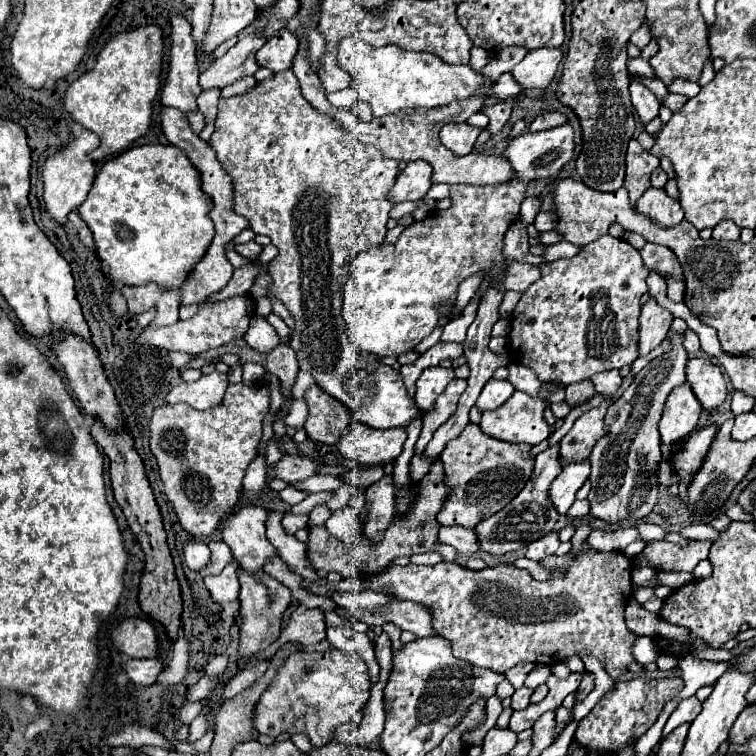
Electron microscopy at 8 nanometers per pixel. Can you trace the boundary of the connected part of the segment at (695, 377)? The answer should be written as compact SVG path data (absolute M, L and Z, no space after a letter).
M693 358L685 366L687 382L705 410L719 408L727 396L723 370L709 358Z

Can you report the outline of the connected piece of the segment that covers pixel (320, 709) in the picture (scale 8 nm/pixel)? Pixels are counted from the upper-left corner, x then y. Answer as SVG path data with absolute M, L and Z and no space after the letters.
M337 648L325 652L297 652L279 666L277 676L261 694L253 712L253 724L259 734L273 738L281 732L303 732L309 736L311 744L319 748L333 740L339 724L353 722L357 728L361 726L371 686L367 664L359 654Z

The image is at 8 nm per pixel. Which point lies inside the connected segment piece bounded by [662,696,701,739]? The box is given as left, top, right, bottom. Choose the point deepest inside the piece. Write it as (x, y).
(689, 708)

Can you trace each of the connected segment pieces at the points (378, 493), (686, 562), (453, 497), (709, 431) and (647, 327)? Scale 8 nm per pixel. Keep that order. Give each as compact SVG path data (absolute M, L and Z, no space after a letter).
M394 462L383 466L384 478L367 488L367 522L363 524L363 536L369 544L377 544L383 540L383 532L389 528L393 520L393 480Z
M653 540L647 542L643 554L649 558L649 566L655 570L667 570L667 572L693 572L695 566L708 558L712 542L693 541L692 545L681 547L678 544Z
M469 424L469 428L465 428L457 440L451 440L445 446L441 462L445 468L445 484L451 488L441 510L437 512L437 522L441 526L457 524L463 528L475 528L475 524L509 504L513 496L525 488L533 474L531 444L509 444L493 440L491 436L485 436L475 424Z
M703 428L703 430L695 430L685 446L681 450L675 452L673 456L673 464L677 468L677 478L681 480L683 476L695 476L695 472L701 468L703 458L711 446L711 440L715 440L715 428Z
M651 296L641 310L639 320L639 352L645 356L653 348L661 344L661 340L667 336L673 322L673 314L659 306L659 302Z

